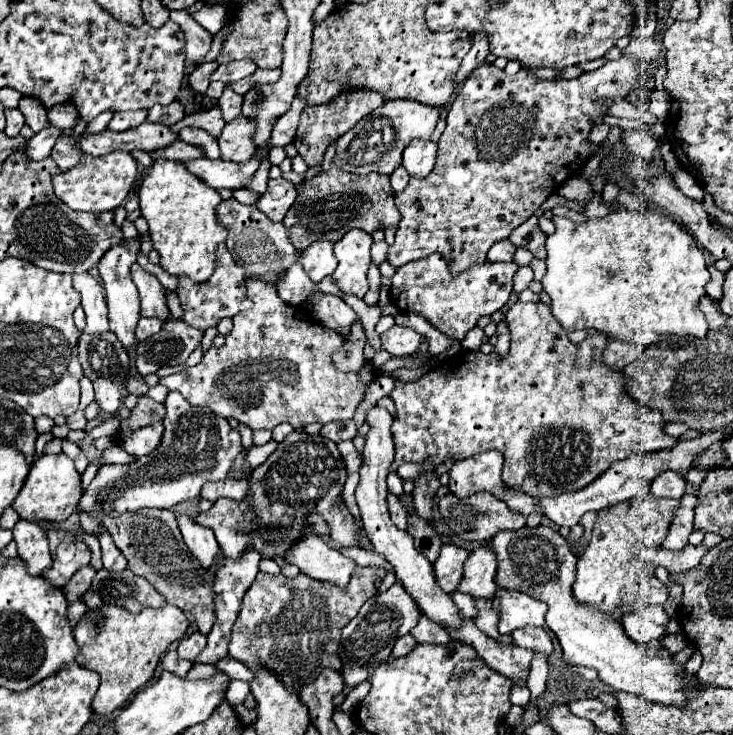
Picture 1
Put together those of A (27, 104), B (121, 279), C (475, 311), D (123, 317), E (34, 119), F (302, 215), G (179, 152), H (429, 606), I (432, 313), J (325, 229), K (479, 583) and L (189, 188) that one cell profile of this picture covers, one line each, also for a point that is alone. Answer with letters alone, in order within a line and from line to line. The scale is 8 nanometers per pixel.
A E
B D
C I
F J
G
H
K
L

